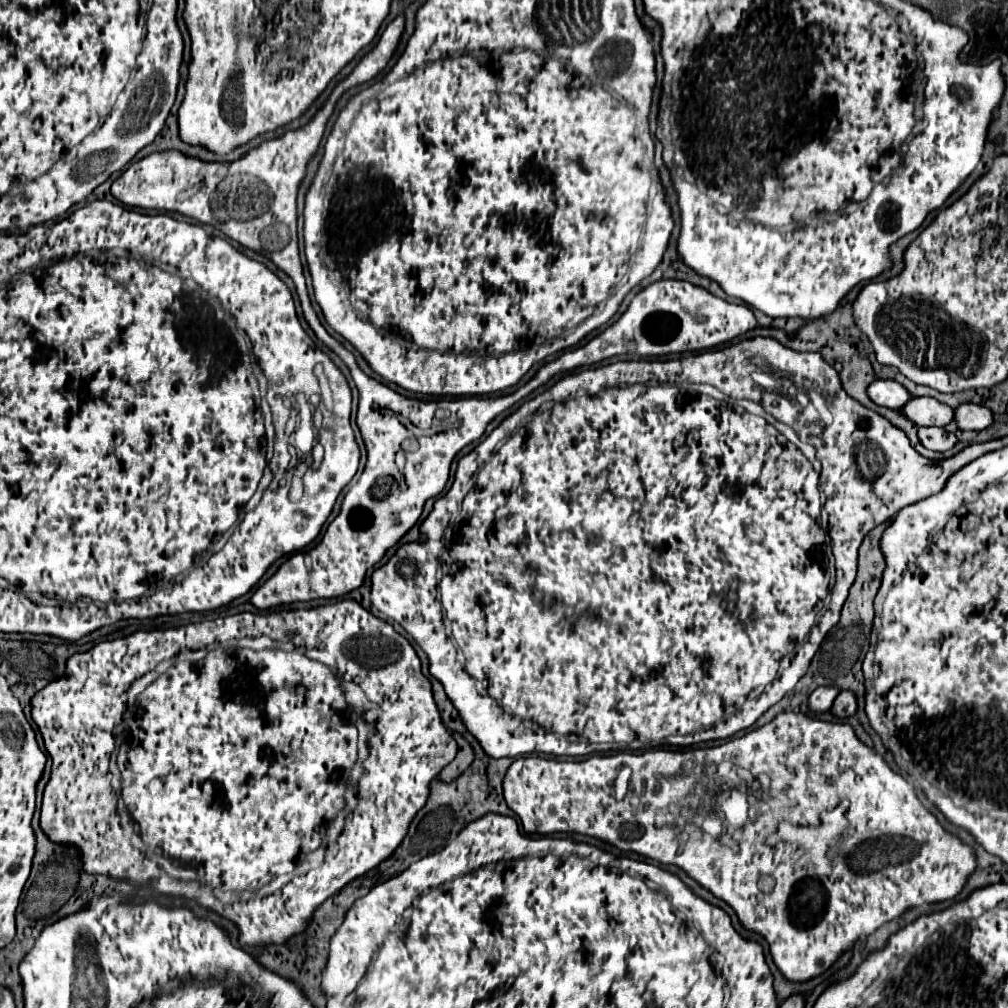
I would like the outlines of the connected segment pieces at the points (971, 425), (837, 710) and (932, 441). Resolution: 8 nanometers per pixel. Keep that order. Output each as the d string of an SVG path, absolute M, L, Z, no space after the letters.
M961 404L955 410L955 422L961 430L985 430L993 424L993 412L979 404Z
M841 692L831 710L839 718L849 718L857 712L857 698L851 692Z
M919 428L919 440L925 448L935 452L947 452L957 444L957 436L949 434L945 428Z

